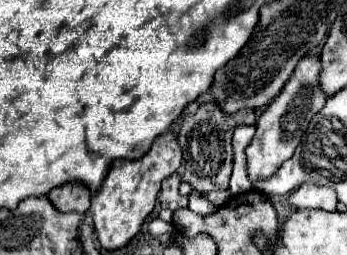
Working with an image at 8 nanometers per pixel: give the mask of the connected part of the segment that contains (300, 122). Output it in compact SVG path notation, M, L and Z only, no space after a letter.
M311 55L303 57L303 61L299 61L299 65L295 67L295 73L291 75L291 81L287 81L287 85L281 89L279 97L275 97L275 101L271 101L271 105L259 115L255 125L257 133L245 149L247 173L251 183L265 181L279 171L279 167L295 153L295 147L301 143L301 137L311 117L319 113L321 107L325 105L327 97L323 97L319 89L319 69L321 69L319 57Z

